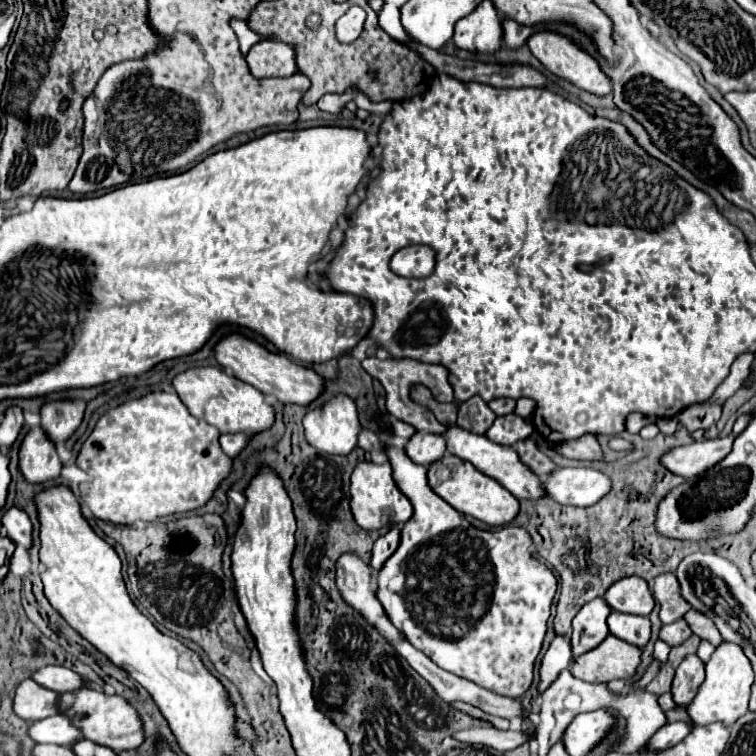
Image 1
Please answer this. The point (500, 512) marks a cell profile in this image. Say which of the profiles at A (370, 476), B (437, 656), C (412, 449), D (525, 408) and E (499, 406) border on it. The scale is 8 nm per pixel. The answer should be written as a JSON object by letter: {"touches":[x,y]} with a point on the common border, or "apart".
{"A":"apart","B":{"touches":[442,497]},"C":{"touches":[438,460]},"D":"apart","E":"apart"}

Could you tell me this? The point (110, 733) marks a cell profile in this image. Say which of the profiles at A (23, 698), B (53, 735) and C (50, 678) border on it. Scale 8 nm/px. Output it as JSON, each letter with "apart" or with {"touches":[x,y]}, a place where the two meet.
{"A":{"touches":[58,704]},"B":{"touches":[74,723]},"C":{"touches":[72,691]}}

